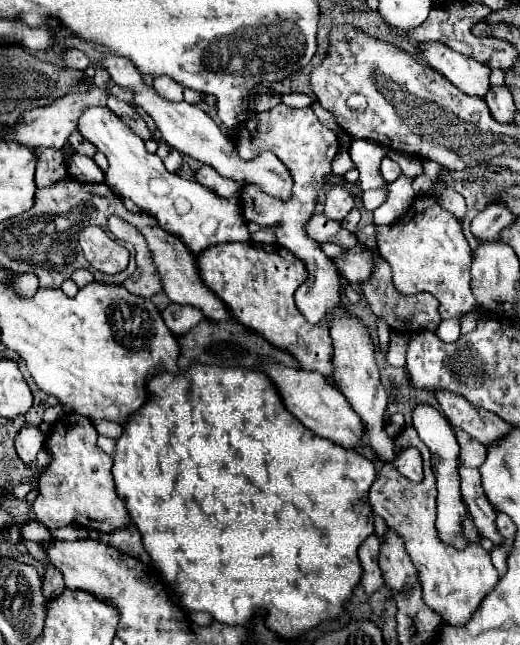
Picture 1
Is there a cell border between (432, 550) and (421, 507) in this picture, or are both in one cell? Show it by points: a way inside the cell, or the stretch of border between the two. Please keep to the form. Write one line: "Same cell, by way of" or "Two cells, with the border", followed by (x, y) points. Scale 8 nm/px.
Same cell, by way of (427, 529)

